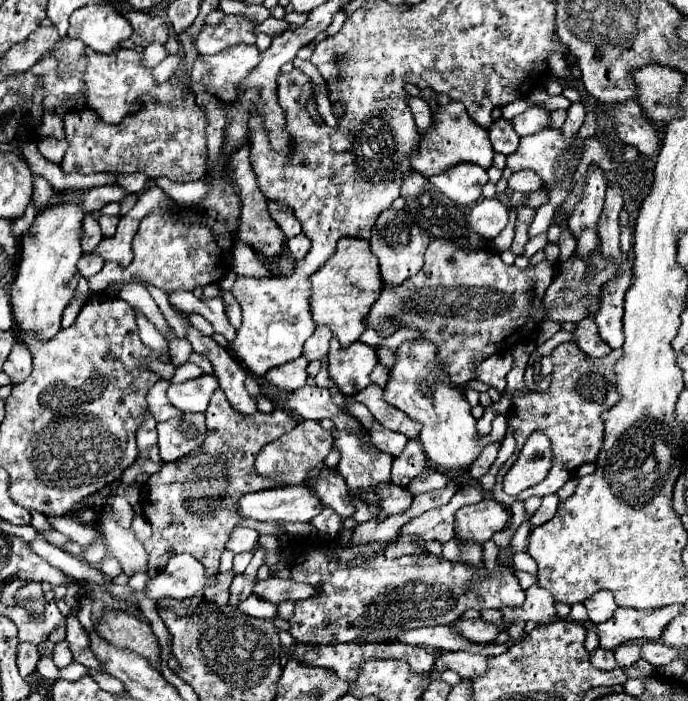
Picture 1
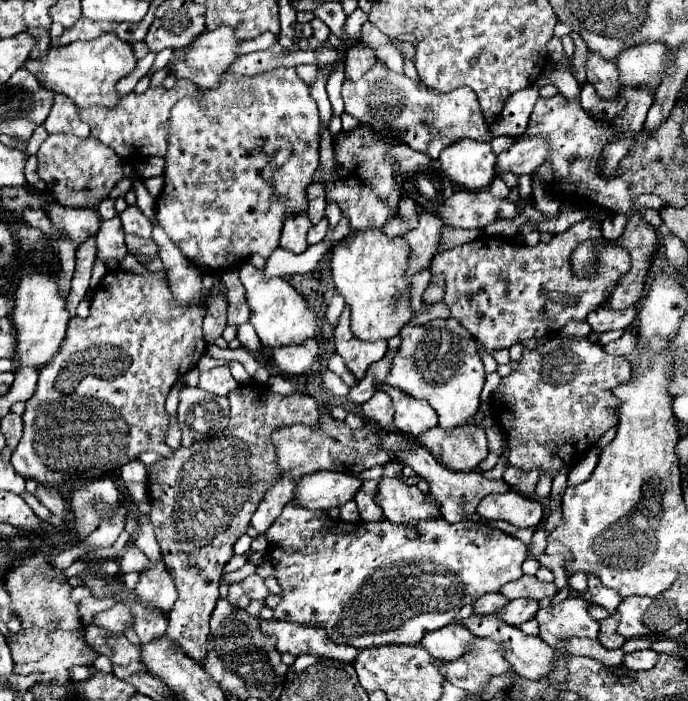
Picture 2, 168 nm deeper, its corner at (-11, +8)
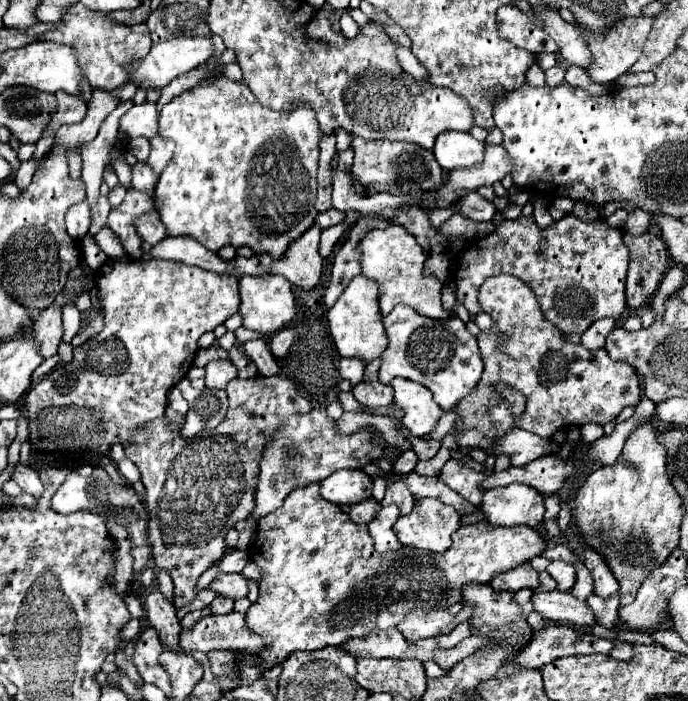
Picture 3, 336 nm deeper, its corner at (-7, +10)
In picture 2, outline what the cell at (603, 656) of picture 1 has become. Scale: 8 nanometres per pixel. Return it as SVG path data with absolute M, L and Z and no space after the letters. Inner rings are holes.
M617 612L607 616L607 618L603 618L603 620L599 620L599 624L601 624L601 630L599 630L599 638L597 640L605 648L619 648L625 642L625 638L621 634L617 634L617 624L619 624L619 614Z

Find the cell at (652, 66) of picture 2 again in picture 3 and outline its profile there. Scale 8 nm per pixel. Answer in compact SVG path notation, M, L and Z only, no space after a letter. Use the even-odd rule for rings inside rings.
M641 16L639 20L621 20L621 24L611 28L611 32L607 32L605 36L591 36L589 32L583 32L583 38L591 44L591 52L595 54L595 62L591 64L587 74L599 84L609 84L619 76L623 76L627 68L635 64L643 54L643 46L647 42L649 32L651 32L651 18L647 16Z

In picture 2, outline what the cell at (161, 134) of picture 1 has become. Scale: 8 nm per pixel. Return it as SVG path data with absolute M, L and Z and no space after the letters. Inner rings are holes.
M177 80L173 88L149 88L143 94L129 94L119 100L115 108L91 106L81 110L81 120L91 126L91 136L101 140L105 146L113 148L119 156L133 160L143 160L149 156L165 156L167 149L166 136L168 132L168 119L177 100L183 96L197 96L199 88L189 80Z

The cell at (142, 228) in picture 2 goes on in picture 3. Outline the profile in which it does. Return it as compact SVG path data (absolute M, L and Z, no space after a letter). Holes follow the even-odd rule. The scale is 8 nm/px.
M147 214L145 216L137 216L133 220L133 226L135 226L139 238L143 242L149 242L149 244L157 244L159 240L163 240L167 236L159 216L147 216Z

